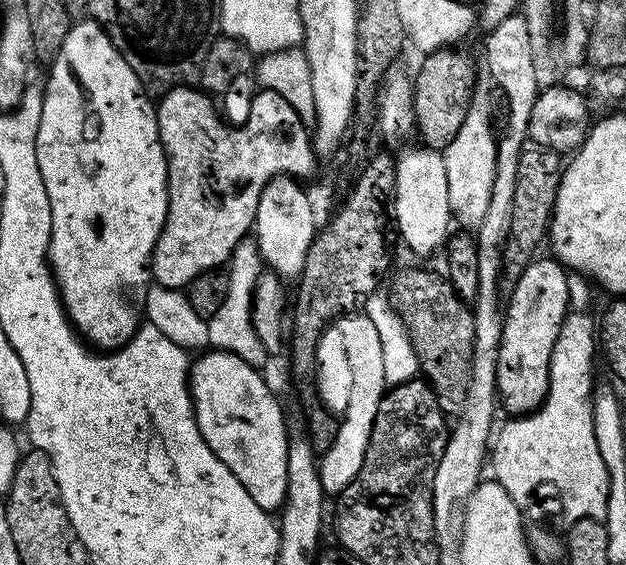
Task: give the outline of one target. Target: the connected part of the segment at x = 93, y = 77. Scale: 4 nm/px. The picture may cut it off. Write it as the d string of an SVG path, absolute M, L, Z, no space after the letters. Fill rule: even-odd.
M85 17L72 24L48 71L35 153L51 201L49 265L65 314L78 336L108 353L125 344L143 322L153 250L167 217L169 166L159 137L154 100L147 94L141 76L127 65L96 19Z

